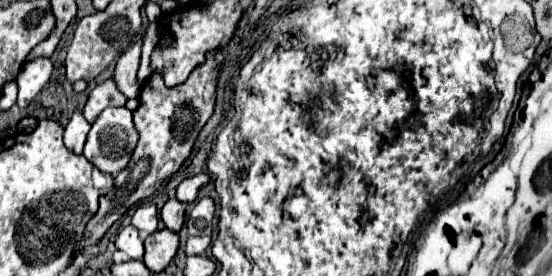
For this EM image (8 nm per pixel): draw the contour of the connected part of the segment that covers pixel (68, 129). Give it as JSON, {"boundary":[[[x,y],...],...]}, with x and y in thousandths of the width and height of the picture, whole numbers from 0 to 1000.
{"boundary":[[[136,395],[125,446],[118,453],[118,533],[132,554],[147,554],[165,446],[150,424],[150,395]]]}

